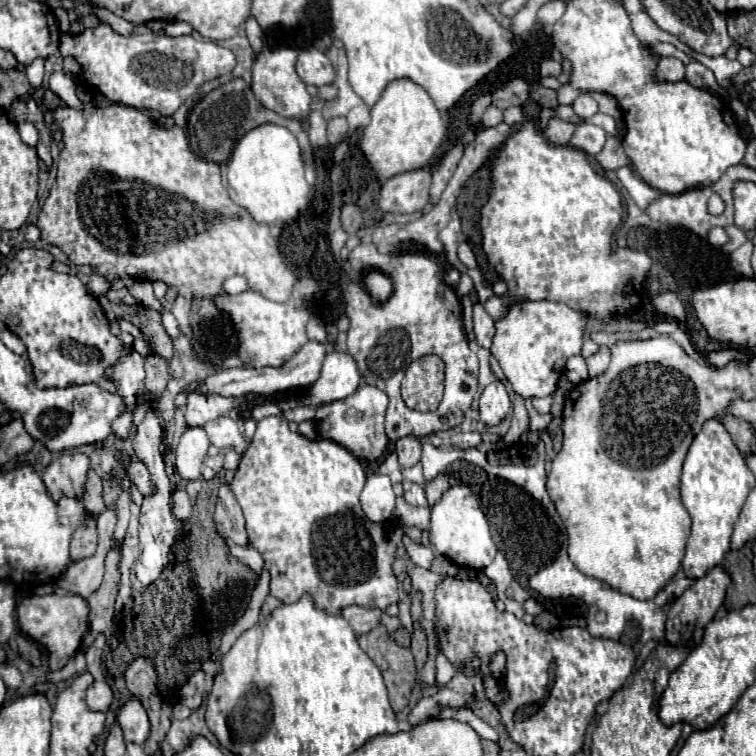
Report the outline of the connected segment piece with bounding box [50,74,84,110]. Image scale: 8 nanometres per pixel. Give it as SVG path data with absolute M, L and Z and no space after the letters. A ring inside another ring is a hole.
M52 74L50 78L50 88L52 92L56 92L70 108L76 108L76 110L82 110L84 104L82 100L76 96L76 84L72 78L64 76L64 74Z

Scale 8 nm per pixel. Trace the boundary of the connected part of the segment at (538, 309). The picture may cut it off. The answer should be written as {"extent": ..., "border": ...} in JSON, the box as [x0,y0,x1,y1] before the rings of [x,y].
{"extent":[492,302,588,399],"border":[[[532,302],[512,304],[504,318],[496,320],[496,334],[492,342],[492,356],[500,362],[514,392],[524,399],[542,398],[556,390],[558,378],[570,356],[580,354],[582,334],[588,314],[574,310],[562,302]]]}

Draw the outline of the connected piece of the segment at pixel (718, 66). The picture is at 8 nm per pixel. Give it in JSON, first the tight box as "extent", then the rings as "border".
{"extent":[692,52,742,90],"border":[[[692,52],[692,58],[698,60],[698,62],[702,62],[704,66],[708,66],[714,72],[716,80],[720,84],[726,84],[728,90],[734,88],[732,78],[742,70],[742,64],[738,60],[728,60],[726,56],[714,56],[714,58],[710,58],[710,56],[700,54],[700,52]]]}

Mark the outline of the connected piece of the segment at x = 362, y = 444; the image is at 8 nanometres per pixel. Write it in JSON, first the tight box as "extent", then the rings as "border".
{"extent":[316,386,388,460],"border":[[[376,386],[358,388],[352,396],[320,406],[316,410],[316,431],[321,438],[338,442],[348,448],[360,460],[378,460],[388,444],[388,436],[384,432],[384,414],[388,406],[388,396]]]}

